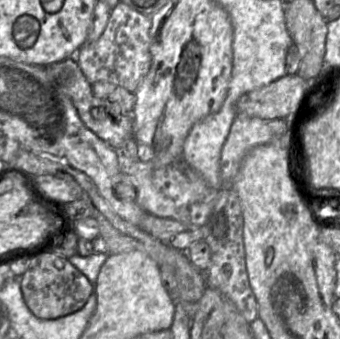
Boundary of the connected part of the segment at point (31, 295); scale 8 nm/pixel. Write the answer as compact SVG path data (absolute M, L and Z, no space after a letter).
M46 250L30 260L27 270L19 277L23 298L31 312L41 319L56 319L81 309L94 291L94 285L68 258Z

